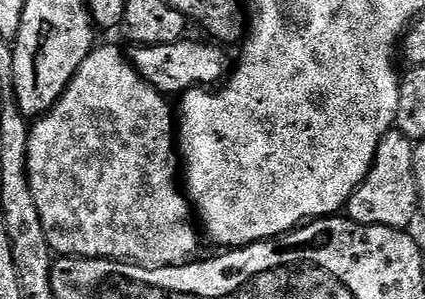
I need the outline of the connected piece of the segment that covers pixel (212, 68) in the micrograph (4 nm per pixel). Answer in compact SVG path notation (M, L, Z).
M184 39L156 45L139 45L136 53L133 53L133 64L146 81L165 95L182 95L200 83L222 83L227 80L233 68L232 58L231 61L227 58L228 50L222 44L207 41Z

